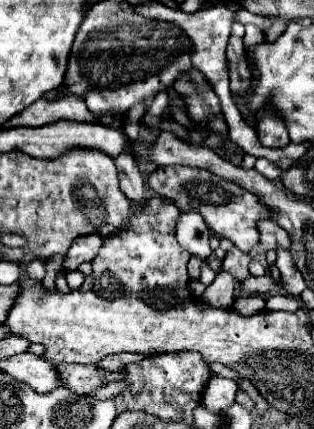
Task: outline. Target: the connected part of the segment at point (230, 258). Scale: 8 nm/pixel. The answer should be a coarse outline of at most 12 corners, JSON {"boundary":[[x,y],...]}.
{"boundary":[[237,247],[223,259],[237,281],[249,277],[251,257]]}

